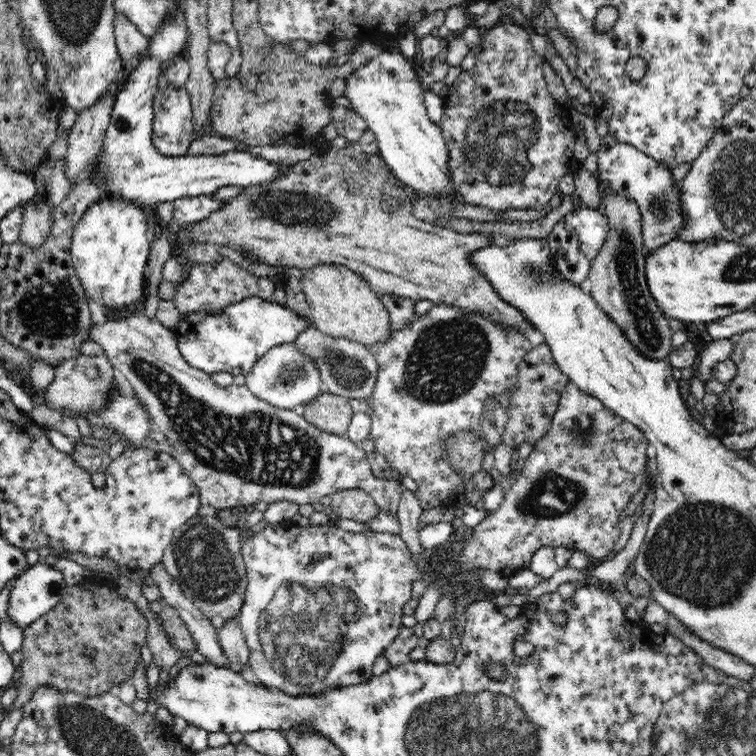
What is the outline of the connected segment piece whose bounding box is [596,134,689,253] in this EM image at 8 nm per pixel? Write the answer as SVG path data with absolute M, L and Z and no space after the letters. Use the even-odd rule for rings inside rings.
M612 134L601 137L596 153L600 184L610 187L614 195L628 198L639 208L641 233L646 250L658 253L667 242L676 240L687 228L689 216L683 208L682 190L672 183L672 167L652 155L644 154L644 151L635 146L616 140Z

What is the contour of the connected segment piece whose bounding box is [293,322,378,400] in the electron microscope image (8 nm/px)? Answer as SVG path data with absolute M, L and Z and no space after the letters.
M312 324L300 337L294 341L298 352L305 354L315 362L324 390L334 392L336 395L347 399L368 399L373 393L376 384L378 363L376 362L374 350L366 345L354 341L337 341L330 338L328 334L322 333Z

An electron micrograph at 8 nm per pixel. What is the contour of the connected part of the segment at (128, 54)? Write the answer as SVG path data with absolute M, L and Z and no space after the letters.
M115 13L115 41L124 71L131 70L145 55L149 38L144 36L123 14Z

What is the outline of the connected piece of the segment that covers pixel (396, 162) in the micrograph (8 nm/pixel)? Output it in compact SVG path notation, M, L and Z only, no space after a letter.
M384 50L346 79L344 98L376 137L380 156L413 196L454 196L447 176L448 149L440 127L427 113L426 87L414 74L412 61L401 52Z

